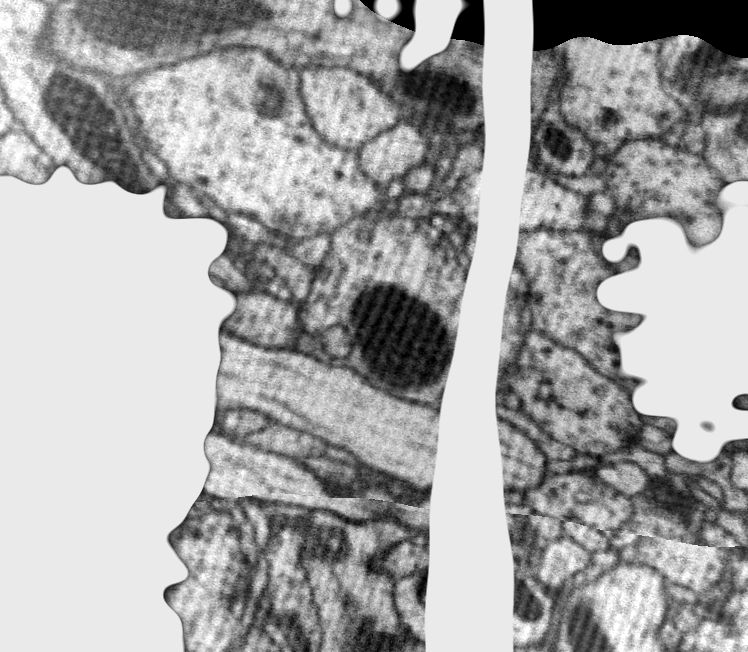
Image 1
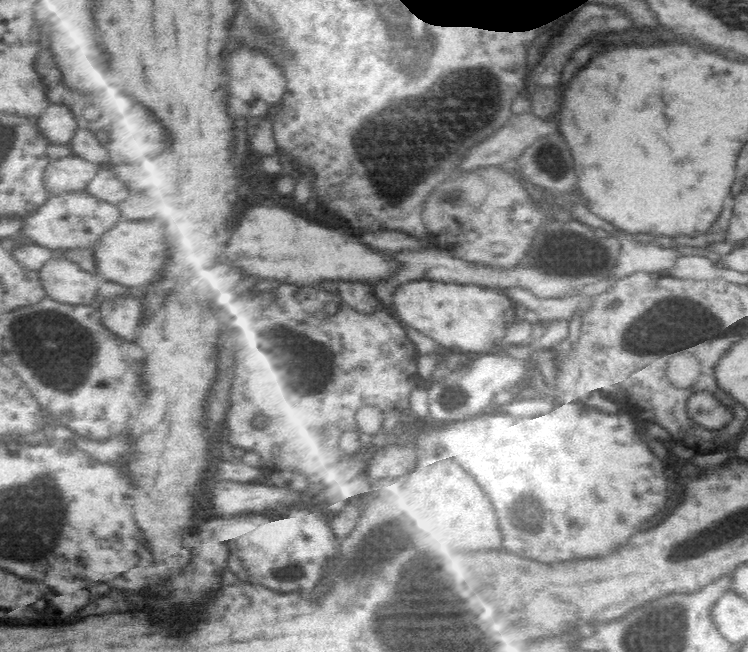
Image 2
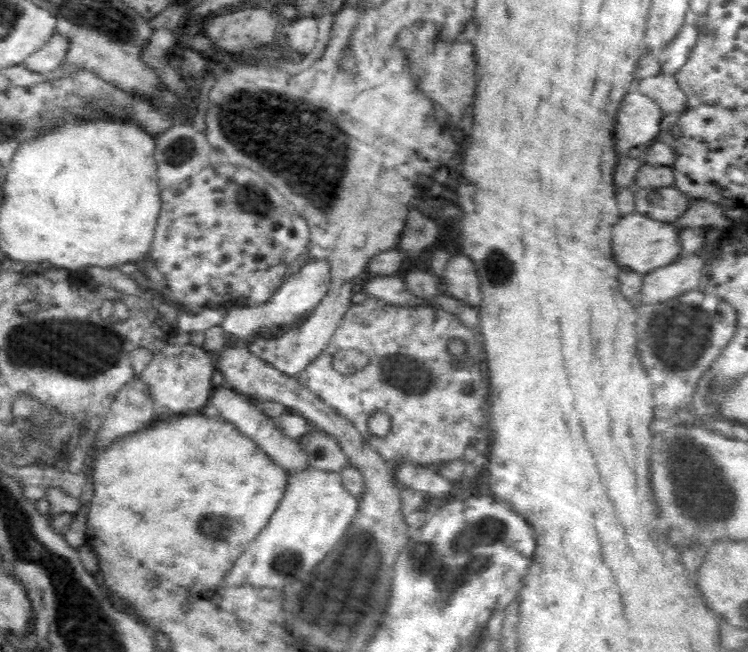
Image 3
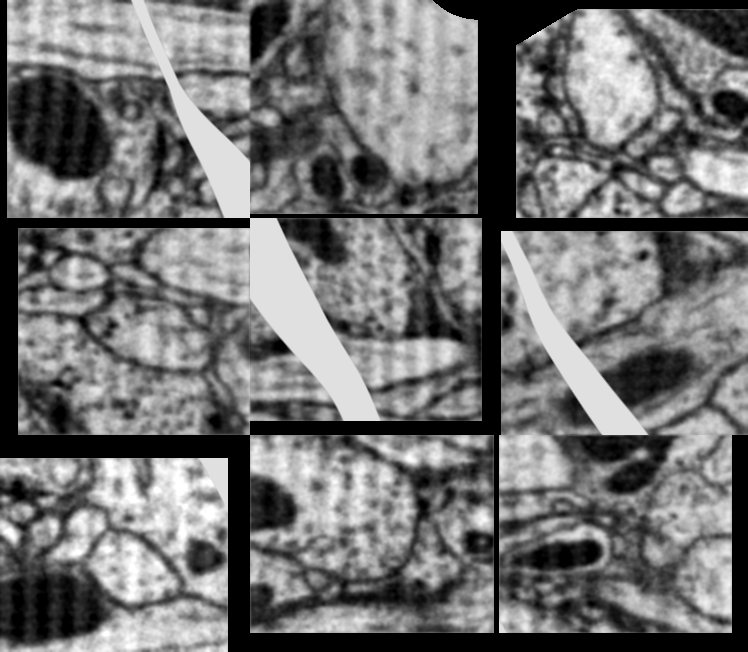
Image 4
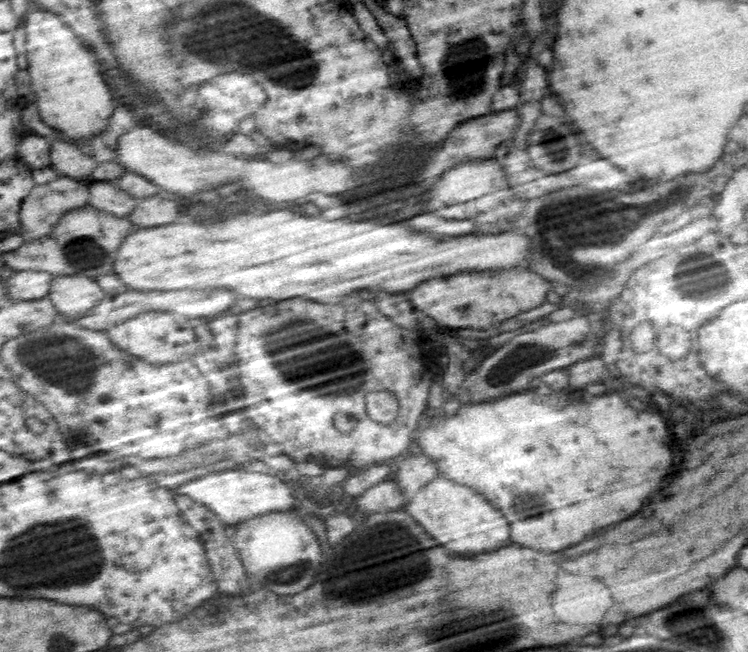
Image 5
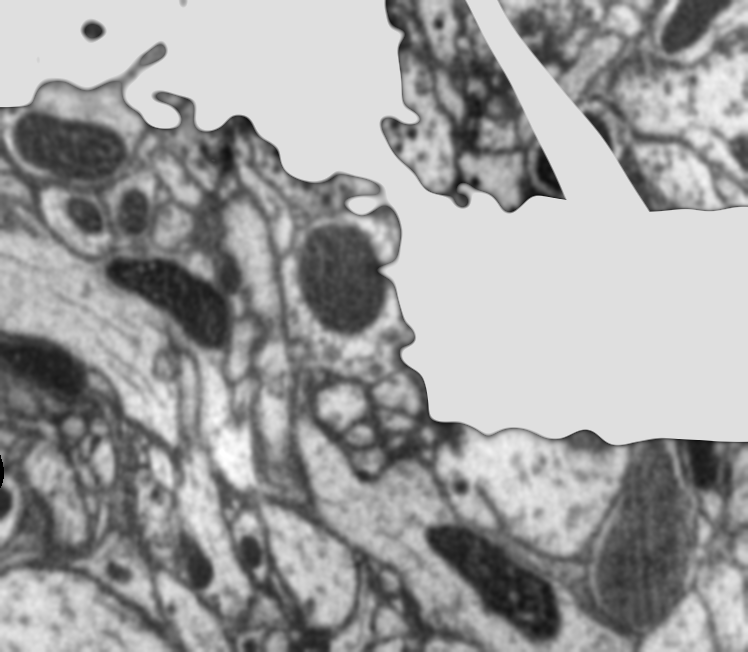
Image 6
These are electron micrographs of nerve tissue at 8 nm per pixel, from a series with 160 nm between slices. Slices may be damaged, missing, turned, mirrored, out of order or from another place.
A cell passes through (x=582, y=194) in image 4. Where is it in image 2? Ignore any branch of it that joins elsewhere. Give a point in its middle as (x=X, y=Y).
(x=70, y=174)

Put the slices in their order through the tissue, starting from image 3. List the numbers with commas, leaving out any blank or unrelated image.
3, 2, 5, 4, 1, 6

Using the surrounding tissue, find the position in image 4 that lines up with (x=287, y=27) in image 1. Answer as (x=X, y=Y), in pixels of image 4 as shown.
(x=199, y=640)

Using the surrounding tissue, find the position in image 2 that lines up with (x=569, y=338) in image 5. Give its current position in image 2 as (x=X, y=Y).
(x=541, y=362)

